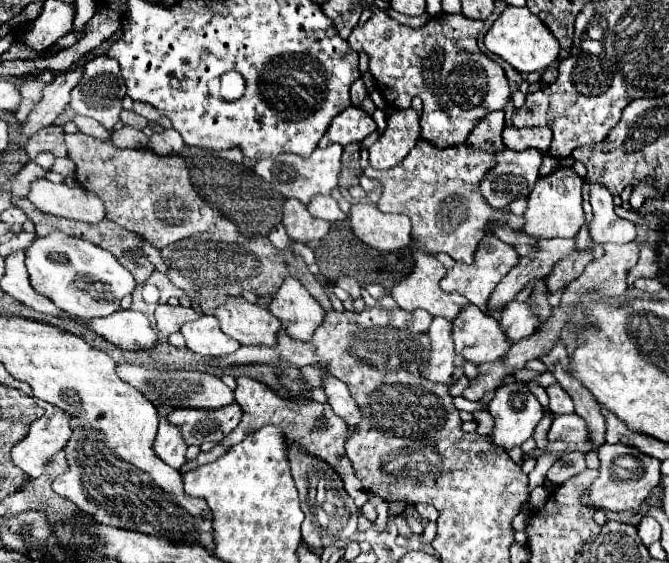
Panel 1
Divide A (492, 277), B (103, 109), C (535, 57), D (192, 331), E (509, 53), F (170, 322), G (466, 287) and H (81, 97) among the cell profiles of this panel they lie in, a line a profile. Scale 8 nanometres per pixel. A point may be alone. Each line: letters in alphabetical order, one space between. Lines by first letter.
A G
B H
C E
D
F

